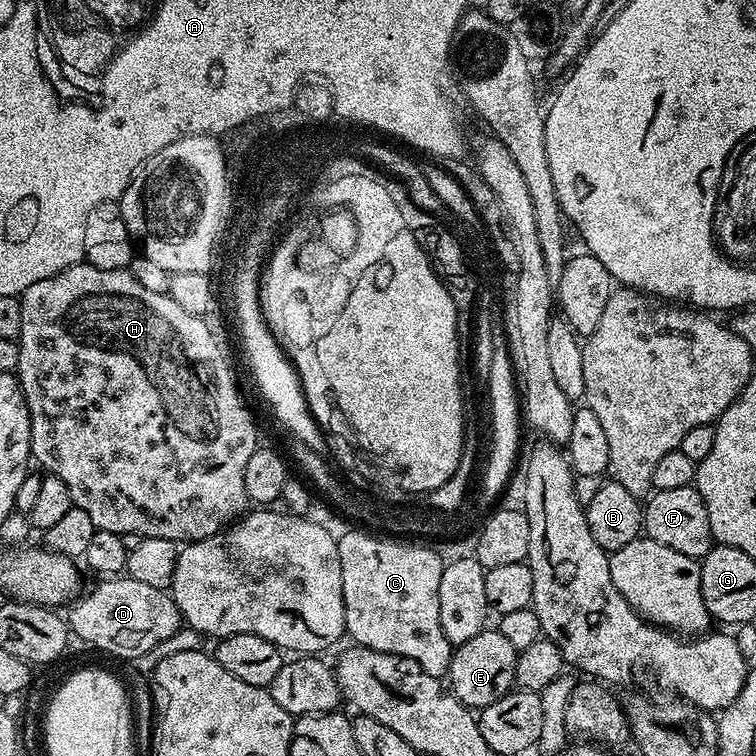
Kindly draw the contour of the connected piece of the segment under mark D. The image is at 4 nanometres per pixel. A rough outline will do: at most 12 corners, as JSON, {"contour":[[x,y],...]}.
{"contour":[[127,574],[71,601],[77,636],[132,662],[181,628],[165,589]]}

